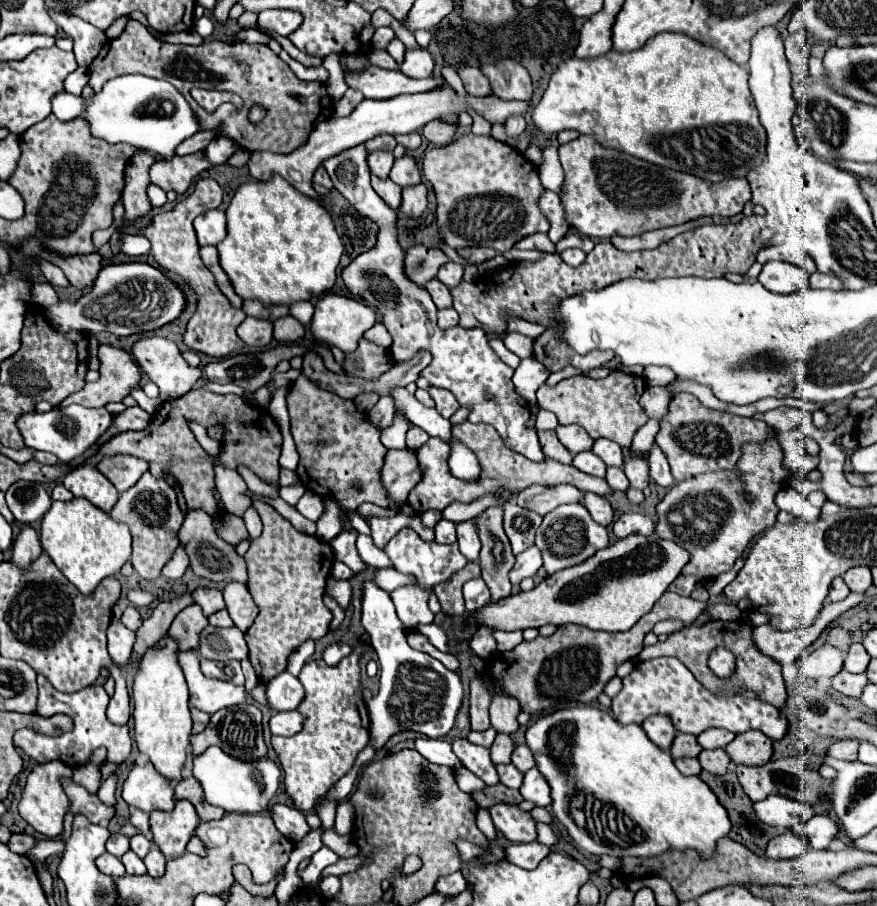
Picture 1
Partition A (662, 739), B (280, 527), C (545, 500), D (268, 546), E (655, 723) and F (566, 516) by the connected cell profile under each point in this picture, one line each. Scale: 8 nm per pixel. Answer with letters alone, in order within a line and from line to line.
A E
B D
C
F

